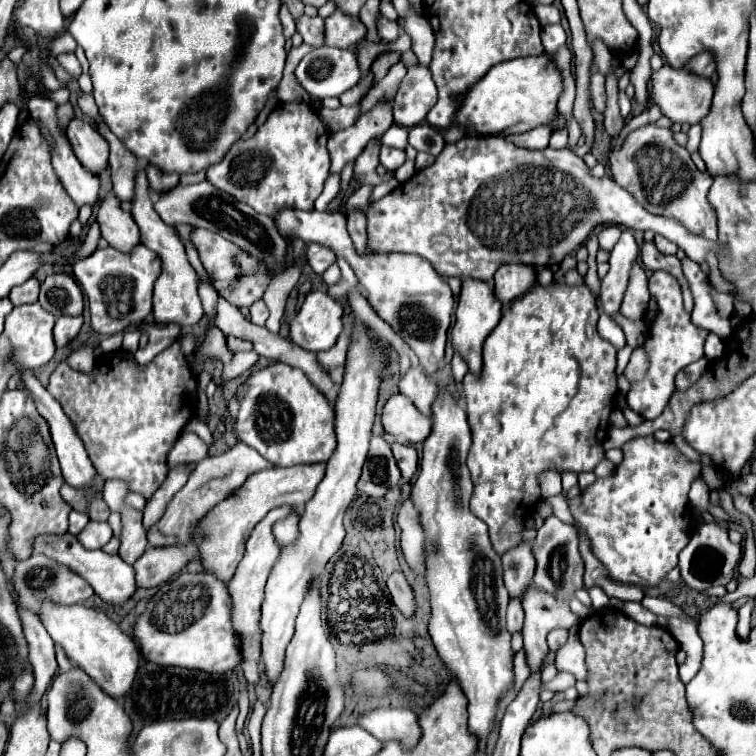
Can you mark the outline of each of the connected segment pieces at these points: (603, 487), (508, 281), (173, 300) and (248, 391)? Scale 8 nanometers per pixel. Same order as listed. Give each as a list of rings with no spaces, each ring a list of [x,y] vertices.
[[[637,437],[627,441],[623,447],[623,461],[611,477],[597,479],[593,485],[581,491],[579,497],[569,499],[571,513],[575,521],[587,531],[591,539],[591,549],[599,561],[609,569],[611,579],[619,583],[629,583],[637,587],[657,587],[663,583],[665,575],[677,567],[679,551],[689,543],[689,531],[693,531],[691,511],[687,507],[689,487],[697,473],[701,473],[699,463],[681,457],[673,443],[659,443],[655,437]]]
[[[507,263],[501,265],[495,273],[495,297],[507,305],[519,299],[537,283],[537,269],[531,265],[515,265]]]
[[[143,169],[137,175],[137,187],[135,187],[135,199],[133,199],[131,215],[133,215],[135,223],[139,225],[141,243],[147,249],[153,249],[163,261],[163,273],[157,279],[155,291],[153,291],[153,317],[155,317],[155,323],[157,325],[177,323],[181,327],[195,325],[203,317],[203,307],[201,307],[201,299],[199,299],[199,293],[197,293],[199,277],[197,277],[195,269],[189,265],[187,255],[185,255],[185,247],[183,247],[181,239],[177,237],[175,229],[165,225],[161,221],[161,217],[155,213],[151,193],[149,193],[149,185],[147,185],[147,177],[145,177]]]
[[[271,363],[267,369],[253,371],[237,393],[243,393],[235,421],[237,437],[273,465],[325,463],[333,455],[337,447],[333,407],[303,371],[285,363]]]

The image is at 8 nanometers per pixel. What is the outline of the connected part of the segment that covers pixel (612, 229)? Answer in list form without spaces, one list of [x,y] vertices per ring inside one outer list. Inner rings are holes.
[[[615,225],[605,227],[605,229],[599,233],[599,243],[601,243],[599,247],[601,247],[603,251],[611,251],[613,245],[617,243],[619,235],[621,235],[621,229],[619,229],[619,227],[615,227]]]

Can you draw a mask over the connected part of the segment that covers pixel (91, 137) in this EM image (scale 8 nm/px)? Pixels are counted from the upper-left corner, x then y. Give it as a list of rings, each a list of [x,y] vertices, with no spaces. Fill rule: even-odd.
[[[71,119],[67,125],[67,139],[73,147],[75,157],[85,165],[85,169],[91,169],[91,173],[99,173],[101,169],[107,167],[107,157],[109,157],[109,145],[107,141],[99,135],[95,125],[83,119]]]

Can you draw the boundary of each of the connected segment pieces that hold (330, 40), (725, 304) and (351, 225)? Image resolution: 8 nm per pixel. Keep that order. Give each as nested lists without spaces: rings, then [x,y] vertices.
[[[339,11],[325,19],[325,45],[337,49],[349,49],[367,35],[367,29],[361,21],[355,21]]]
[[[713,291],[713,297],[715,297],[715,301],[717,301],[717,305],[719,305],[719,309],[723,311],[723,315],[725,315],[725,317],[733,315],[733,299],[731,299],[729,295]]]
[[[359,211],[347,215],[347,231],[349,231],[349,237],[353,239],[355,251],[365,253],[365,251],[367,251],[367,227],[365,227],[365,215],[359,213]]]

